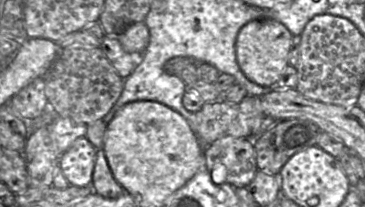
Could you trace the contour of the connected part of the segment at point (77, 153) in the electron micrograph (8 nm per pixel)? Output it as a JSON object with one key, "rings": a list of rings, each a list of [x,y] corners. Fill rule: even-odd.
{"rings":[[[84,136],[76,139],[59,157],[59,167],[71,186],[91,185],[96,156],[97,149]]]}

